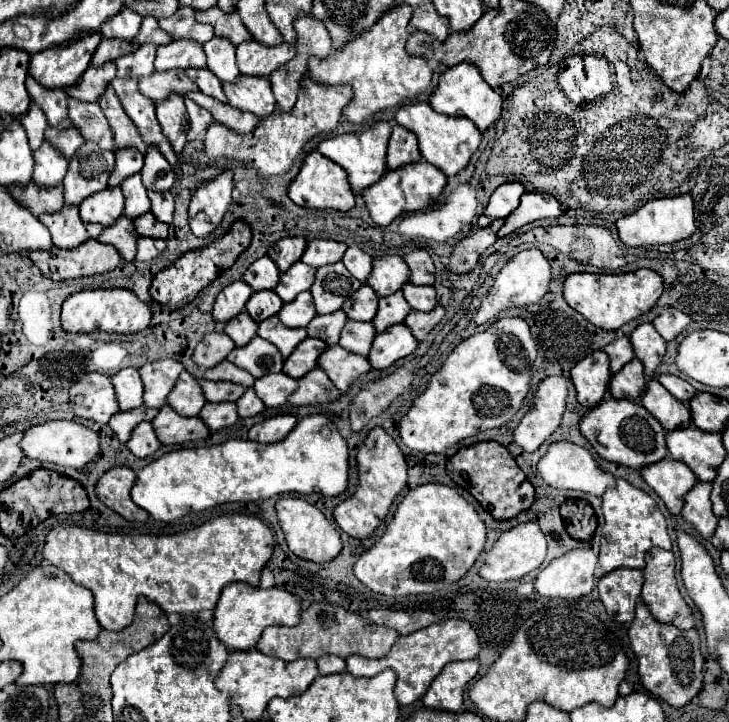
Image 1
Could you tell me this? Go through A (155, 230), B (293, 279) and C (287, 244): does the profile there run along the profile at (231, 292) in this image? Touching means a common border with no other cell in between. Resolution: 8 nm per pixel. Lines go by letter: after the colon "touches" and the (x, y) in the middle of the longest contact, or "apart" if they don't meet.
A: apart
B: apart
C: apart

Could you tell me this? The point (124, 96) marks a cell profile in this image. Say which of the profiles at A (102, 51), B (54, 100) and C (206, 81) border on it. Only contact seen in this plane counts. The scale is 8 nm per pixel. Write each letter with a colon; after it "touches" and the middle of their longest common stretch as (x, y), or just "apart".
A: apart
B: apart
C: apart

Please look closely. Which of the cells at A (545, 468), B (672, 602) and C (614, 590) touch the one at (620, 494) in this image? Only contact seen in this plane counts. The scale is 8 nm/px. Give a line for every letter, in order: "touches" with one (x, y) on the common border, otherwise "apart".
A: touches (610, 487)
B: touches (651, 548)
C: touches (622, 567)

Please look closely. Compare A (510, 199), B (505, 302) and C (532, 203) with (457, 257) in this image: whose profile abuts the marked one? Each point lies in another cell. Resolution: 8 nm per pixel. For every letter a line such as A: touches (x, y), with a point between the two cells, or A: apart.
A: touches (492, 222)
B: apart
C: touches (500, 228)

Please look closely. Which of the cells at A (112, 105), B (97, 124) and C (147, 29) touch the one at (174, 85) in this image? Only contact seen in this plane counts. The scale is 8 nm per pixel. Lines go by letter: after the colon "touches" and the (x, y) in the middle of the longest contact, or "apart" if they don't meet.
A: apart
B: apart
C: apart

